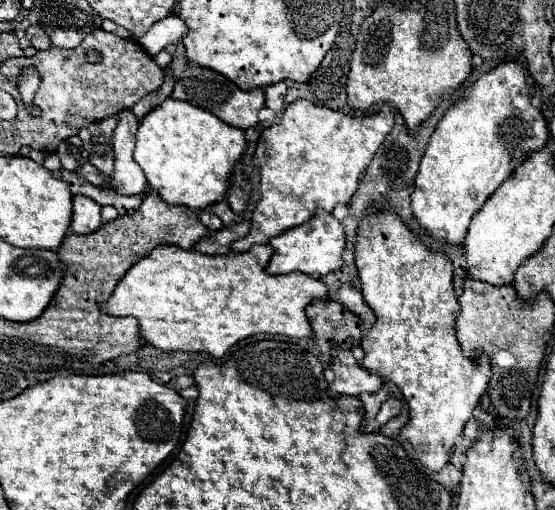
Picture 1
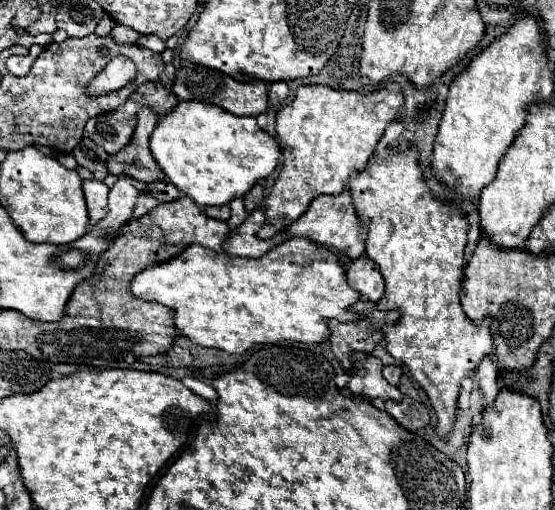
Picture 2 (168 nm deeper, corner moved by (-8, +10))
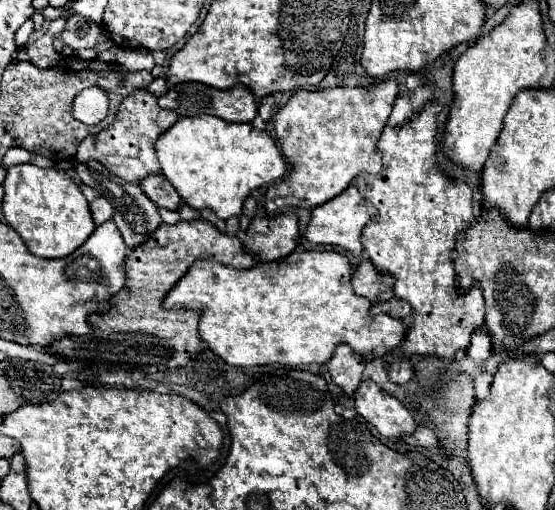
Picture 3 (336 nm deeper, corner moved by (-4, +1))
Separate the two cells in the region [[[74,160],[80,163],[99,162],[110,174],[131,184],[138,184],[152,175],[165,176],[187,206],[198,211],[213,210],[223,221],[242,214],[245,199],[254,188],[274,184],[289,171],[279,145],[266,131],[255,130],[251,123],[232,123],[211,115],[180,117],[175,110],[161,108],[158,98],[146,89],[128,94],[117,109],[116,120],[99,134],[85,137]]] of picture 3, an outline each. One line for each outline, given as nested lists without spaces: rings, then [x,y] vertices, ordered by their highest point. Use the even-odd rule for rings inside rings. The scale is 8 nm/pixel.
[[[134,90],[123,99],[116,112],[116,120],[107,129],[99,134],[85,137],[79,144],[74,160],[80,163],[91,160],[99,162],[110,174],[131,184],[138,184],[148,176],[162,175],[155,143],[178,120],[180,116],[177,111],[161,108],[158,98],[148,90]]]
[[[211,115],[180,117],[178,122],[158,138],[155,151],[162,176],[177,190],[184,203],[198,211],[213,210],[223,221],[242,214],[245,199],[254,188],[274,184],[289,171],[289,165],[279,145],[266,131],[255,130],[251,123],[227,122]]]

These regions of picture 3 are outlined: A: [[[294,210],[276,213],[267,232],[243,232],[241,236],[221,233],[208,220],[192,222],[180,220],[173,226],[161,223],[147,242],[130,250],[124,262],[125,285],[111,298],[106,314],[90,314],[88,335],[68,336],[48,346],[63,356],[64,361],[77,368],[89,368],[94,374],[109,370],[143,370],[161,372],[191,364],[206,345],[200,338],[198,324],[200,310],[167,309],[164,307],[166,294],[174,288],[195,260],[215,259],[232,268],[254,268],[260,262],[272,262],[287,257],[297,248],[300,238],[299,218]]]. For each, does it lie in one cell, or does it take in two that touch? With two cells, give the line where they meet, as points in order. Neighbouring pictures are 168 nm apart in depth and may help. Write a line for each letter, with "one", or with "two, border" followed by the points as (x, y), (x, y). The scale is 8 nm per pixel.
A: two, border (242, 238), (241, 243), (244, 247), (260, 261)

